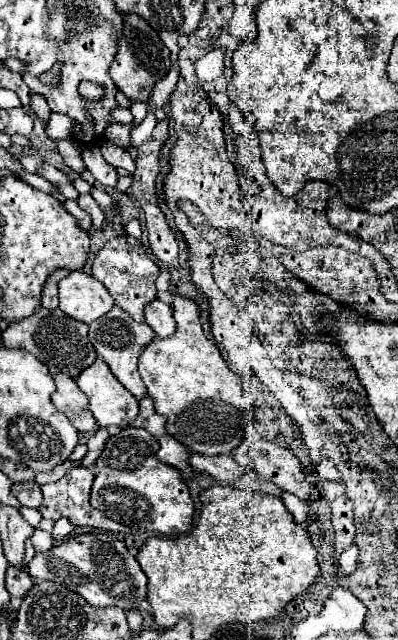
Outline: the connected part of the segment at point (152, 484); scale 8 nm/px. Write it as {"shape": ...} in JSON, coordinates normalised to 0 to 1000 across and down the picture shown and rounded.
{"shape":[[[319,666],[289,675],[239,722],[244,744],[229,766],[229,791],[324,825],[450,838],[480,828],[490,788],[455,741],[410,725],[394,706],[399,691],[369,672]]]}

